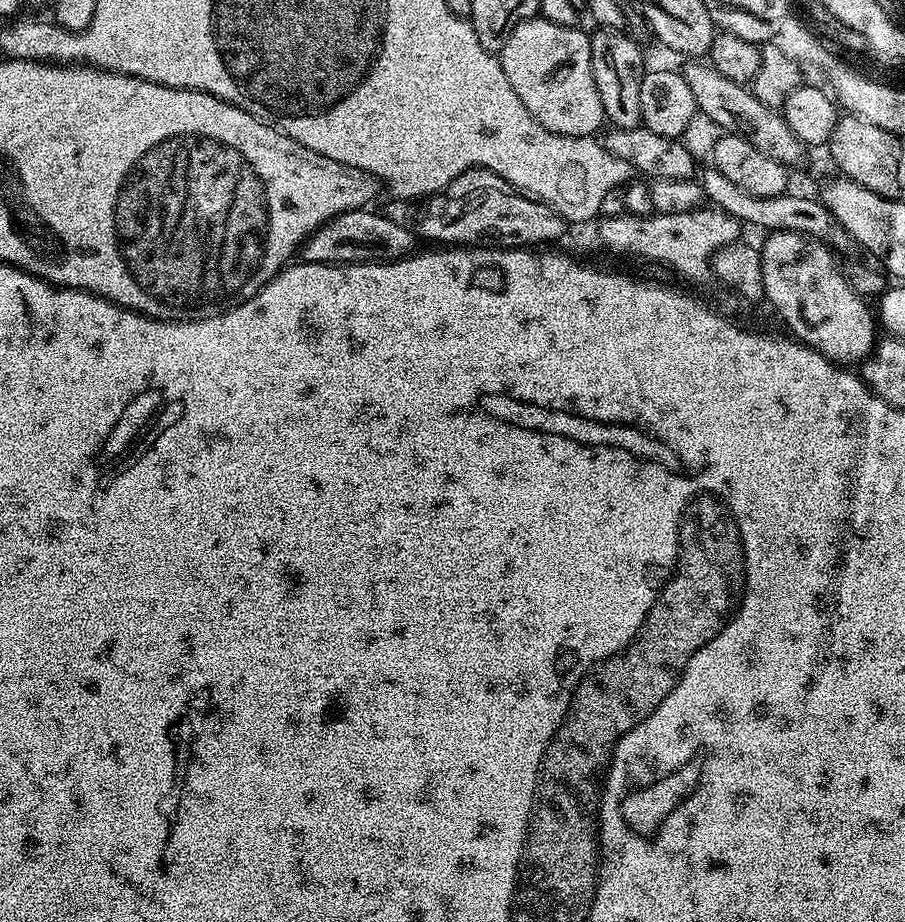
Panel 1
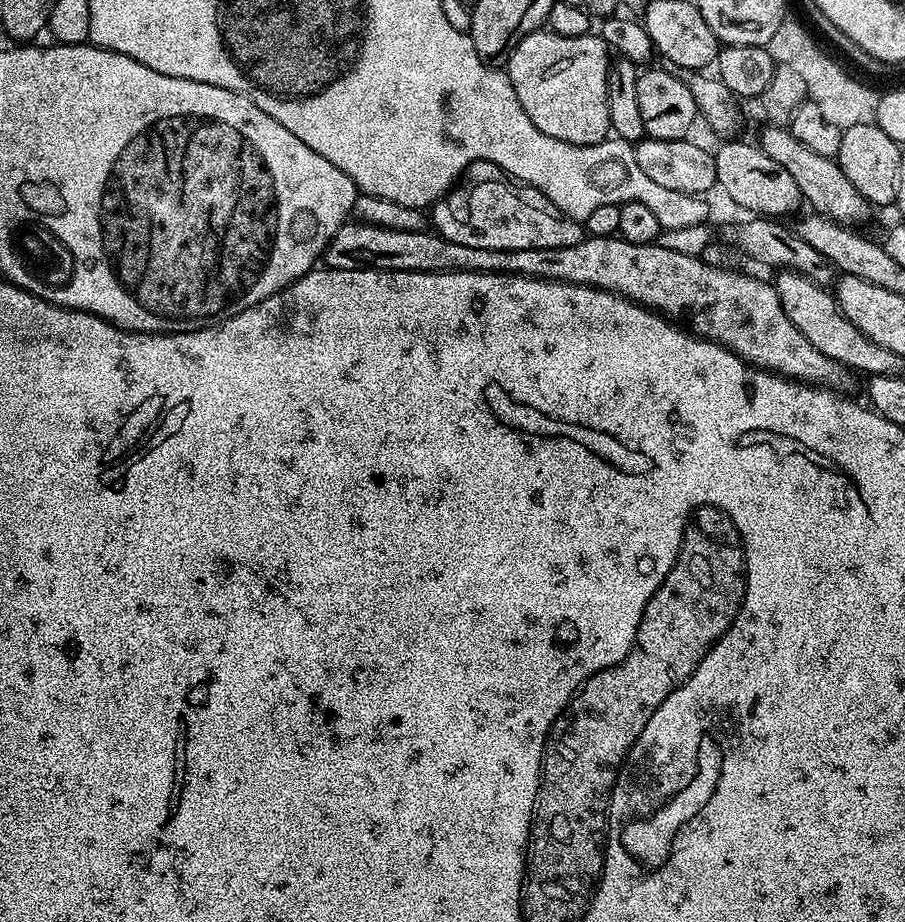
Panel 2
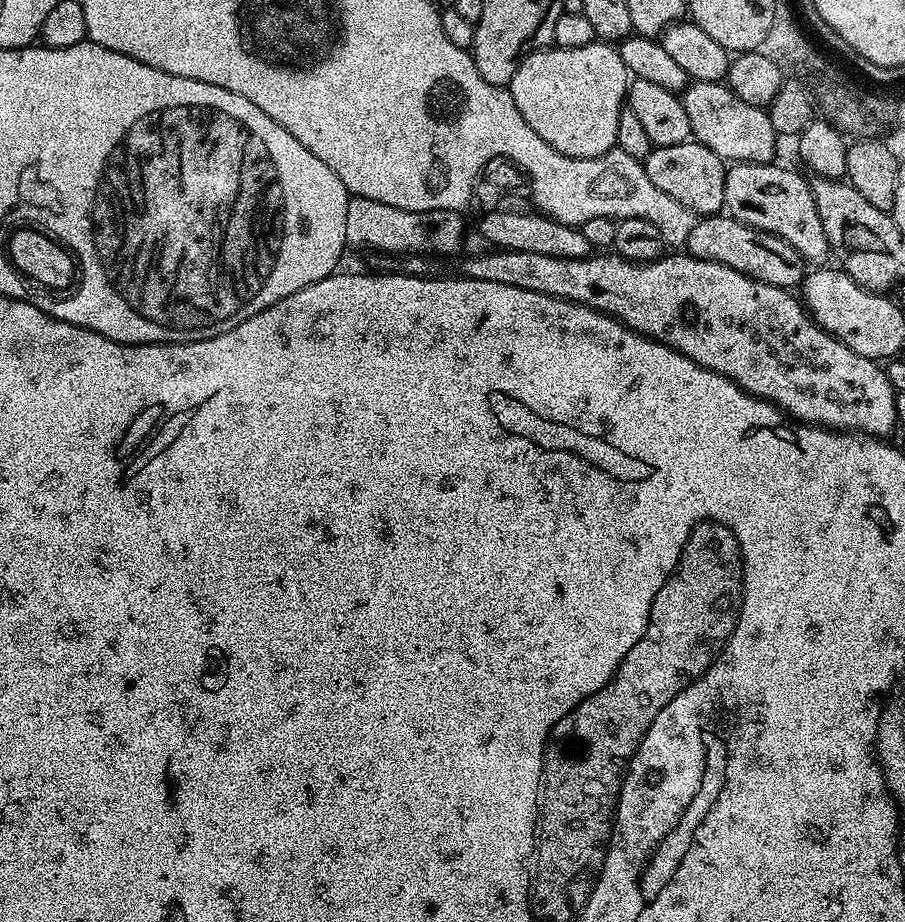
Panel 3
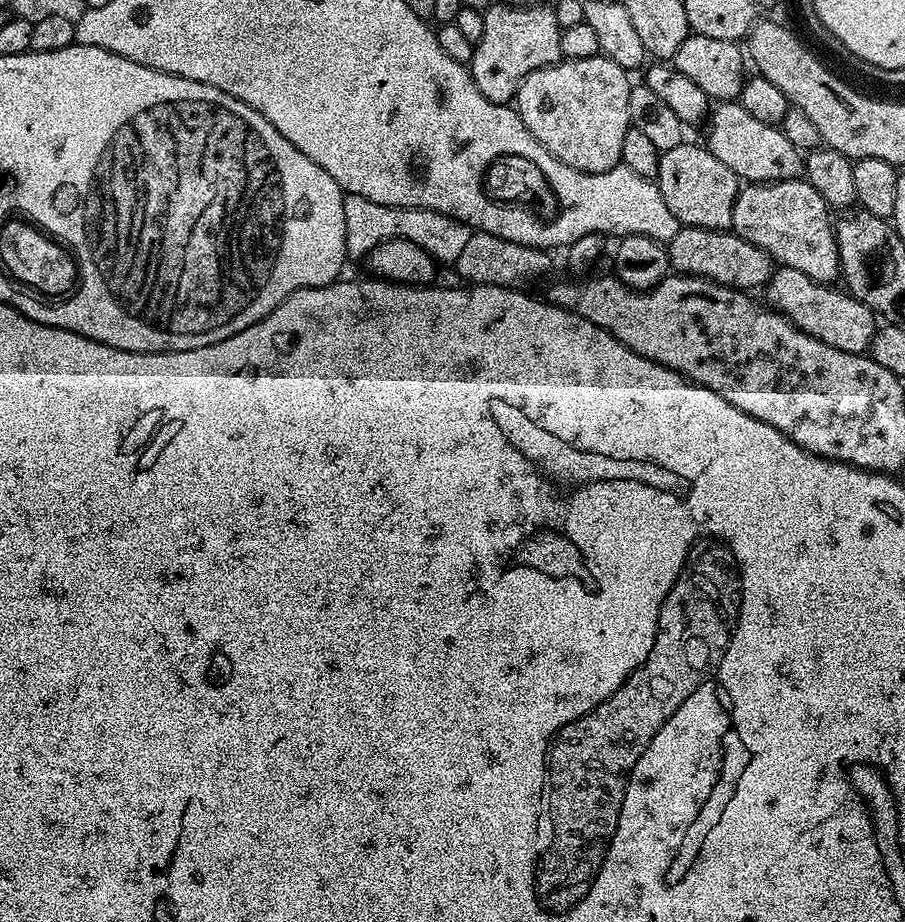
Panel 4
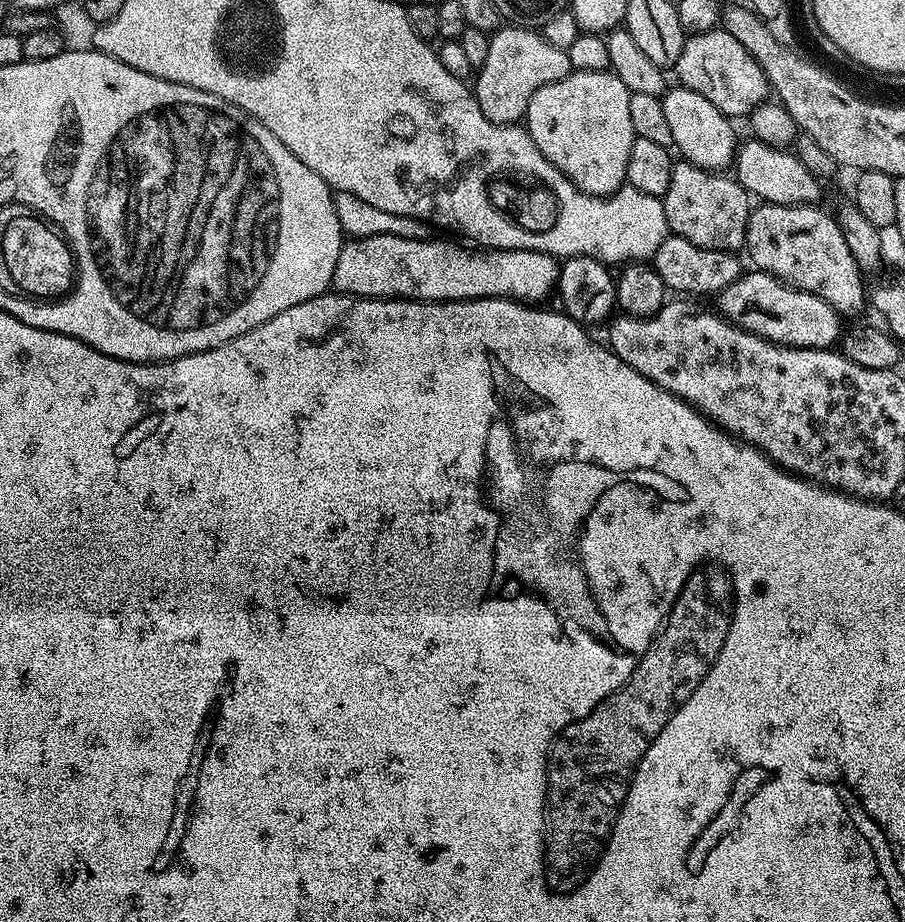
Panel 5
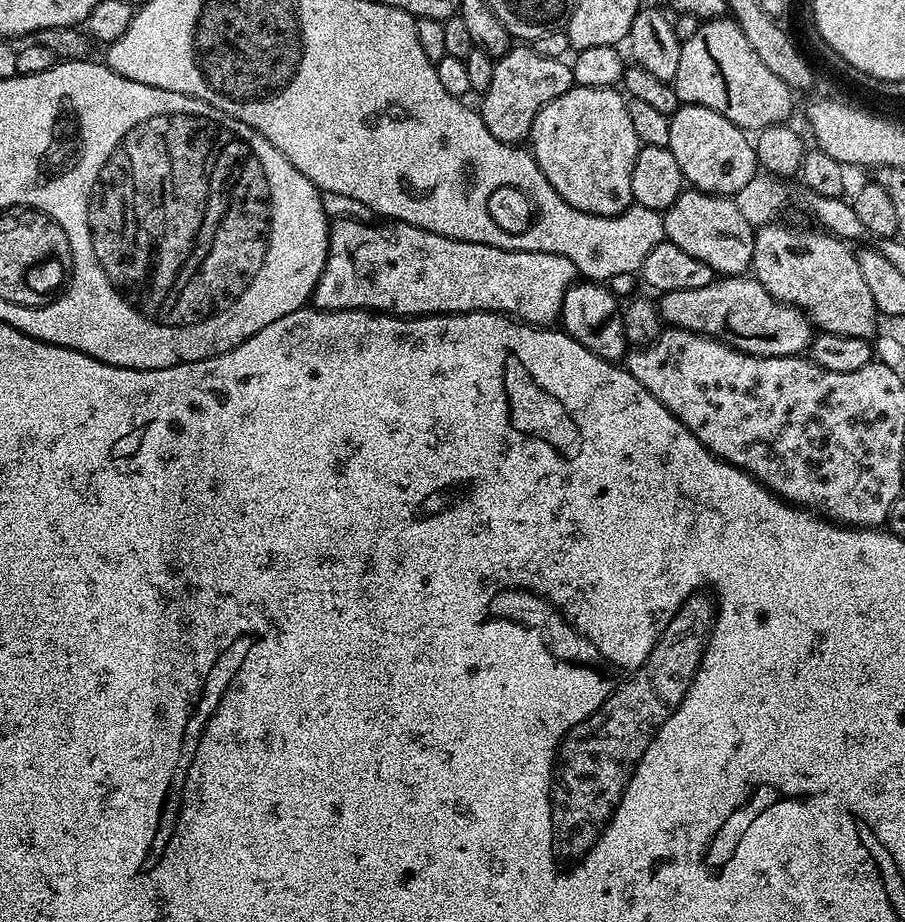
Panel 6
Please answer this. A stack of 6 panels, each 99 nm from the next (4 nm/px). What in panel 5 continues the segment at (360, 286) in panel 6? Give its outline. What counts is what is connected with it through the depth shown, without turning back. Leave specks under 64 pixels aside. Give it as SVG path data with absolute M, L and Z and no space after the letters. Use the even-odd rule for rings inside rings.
M396 236L345 239L338 254L338 266L334 266L332 288L348 296L369 296L375 300L481 300L487 296L503 296L506 300L544 302L557 287L560 278L557 257L521 248L513 252L459 248L456 244L434 239L415 240Z

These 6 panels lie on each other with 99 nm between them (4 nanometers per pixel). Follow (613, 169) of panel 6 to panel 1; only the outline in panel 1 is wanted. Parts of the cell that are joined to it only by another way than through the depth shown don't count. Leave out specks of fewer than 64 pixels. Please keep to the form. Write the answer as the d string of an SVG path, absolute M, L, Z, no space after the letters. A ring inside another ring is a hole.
M539 18L524 20L518 26L514 26L511 32L504 37L504 44L500 47L498 59L502 70L506 74L506 78L510 78L510 86L514 86L514 94L518 94L518 98L522 98L522 106L526 106L526 110L530 110L532 117L542 126L546 126L546 130L550 130L554 134L562 134L563 136L595 137L597 135L596 131L602 126L605 127L606 121L604 111L602 110L602 98L598 98L598 86L594 82L594 74L592 73L590 36L587 31L584 33L582 29L583 27L580 26L574 28L570 26L558 26L555 22L546 22Z

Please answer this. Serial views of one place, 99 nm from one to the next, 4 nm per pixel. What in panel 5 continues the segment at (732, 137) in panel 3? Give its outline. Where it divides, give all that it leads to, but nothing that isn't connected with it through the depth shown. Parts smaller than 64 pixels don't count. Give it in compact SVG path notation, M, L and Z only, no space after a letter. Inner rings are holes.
M755 138L748 139L739 145L734 161L734 178L749 195L776 205L816 204L822 192L821 181L810 174L806 166L802 165L795 153L787 149L776 148L768 143L762 143Z

